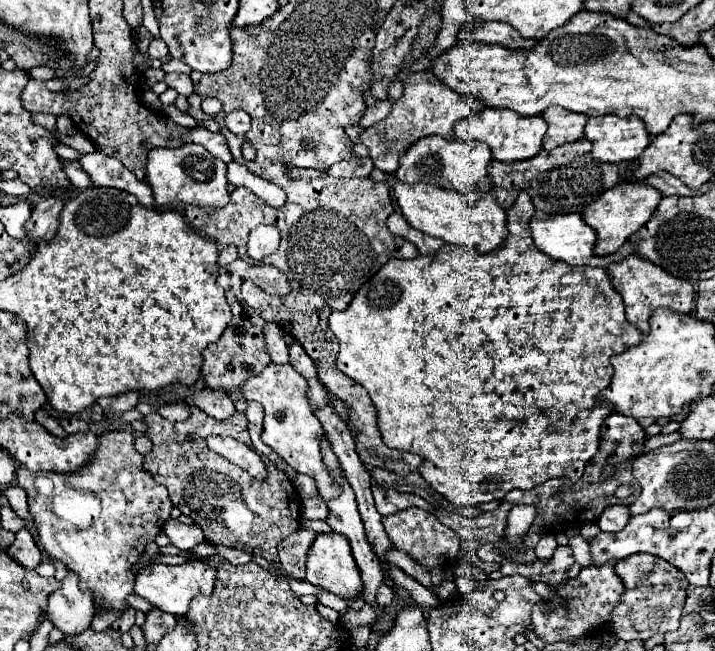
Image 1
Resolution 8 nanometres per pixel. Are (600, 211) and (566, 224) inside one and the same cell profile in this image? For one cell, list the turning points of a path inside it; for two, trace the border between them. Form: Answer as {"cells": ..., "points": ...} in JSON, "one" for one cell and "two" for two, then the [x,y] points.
{"cells":"two","points":[[582,214],[584,221],[596,231],[597,239],[594,249],[596,255],[606,256],[616,253],[629,240]]}

